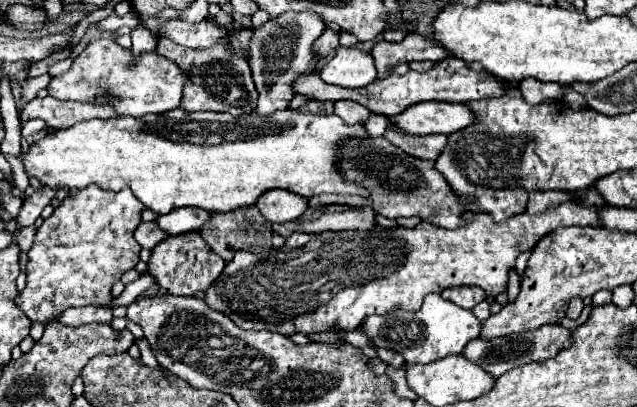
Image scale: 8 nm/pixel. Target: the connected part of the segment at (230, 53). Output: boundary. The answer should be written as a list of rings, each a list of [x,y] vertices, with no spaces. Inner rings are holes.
[[[158,38],[156,52],[172,62],[176,62],[184,72],[188,74],[188,80],[184,84],[182,92],[182,102],[180,108],[186,112],[196,112],[196,110],[212,110],[212,112],[226,112],[232,116],[242,116],[250,114],[256,110],[256,88],[250,76],[250,66],[246,60],[246,54],[240,48],[234,48],[226,44],[224,40],[218,40],[210,48],[200,48],[200,50],[190,50],[186,46],[180,46],[172,42],[170,38]]]

